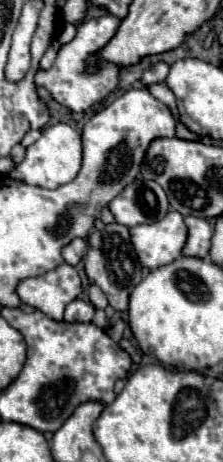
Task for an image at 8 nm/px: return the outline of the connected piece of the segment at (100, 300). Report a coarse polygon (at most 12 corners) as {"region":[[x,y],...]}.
{"region":[[89,281],[89,299],[97,309],[107,307],[107,297]]}

